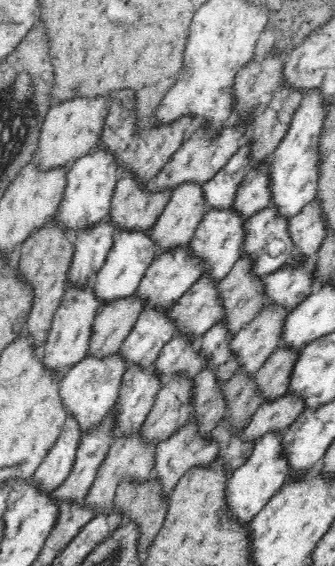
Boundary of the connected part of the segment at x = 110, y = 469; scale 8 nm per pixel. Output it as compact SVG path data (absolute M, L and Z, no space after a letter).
M137 428L129 434L121 432L107 458L103 460L99 472L97 472L97 478L87 494L87 504L95 506L95 510L105 510L105 508L111 508L113 502L115 502L115 490L117 490L117 484L121 484L123 480L149 480L153 474L155 474L155 454L157 454L157 442L155 440L149 440L143 436L143 428Z

